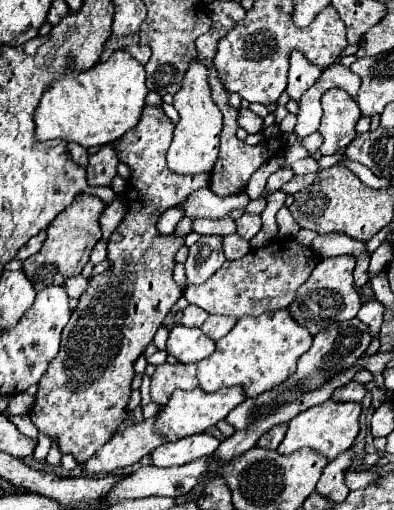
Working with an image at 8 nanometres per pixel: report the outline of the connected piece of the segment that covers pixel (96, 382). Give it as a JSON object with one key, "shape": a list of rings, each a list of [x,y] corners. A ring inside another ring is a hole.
{"shape":[[[145,107],[137,127],[133,127],[133,131],[127,131],[121,137],[121,141],[117,141],[119,159],[133,169],[133,175],[129,179],[131,185],[125,191],[125,197],[129,199],[129,211],[107,243],[109,251],[107,259],[111,263],[111,269],[89,279],[87,291],[81,295],[77,309],[71,313],[71,319],[61,333],[61,349],[53,359],[53,363],[49,365],[45,381],[37,383],[39,391],[35,395],[35,405],[29,413],[33,425],[41,433],[55,439],[61,453],[71,453],[81,465],[101,445],[105,445],[115,435],[119,425],[127,419],[125,407],[131,397],[133,363],[153,341],[157,327],[171,311],[171,307],[177,303],[177,299],[183,295],[179,285],[173,281],[173,269],[175,269],[175,253],[185,243],[185,239],[177,235],[161,235],[155,229],[155,223],[163,211],[187,199],[189,193],[207,187],[209,175],[171,173],[165,165],[165,153],[169,149],[171,137],[173,137],[173,123],[167,119],[163,109]]]}

